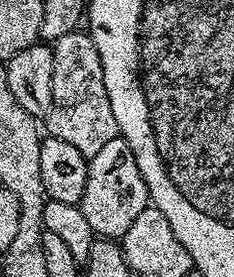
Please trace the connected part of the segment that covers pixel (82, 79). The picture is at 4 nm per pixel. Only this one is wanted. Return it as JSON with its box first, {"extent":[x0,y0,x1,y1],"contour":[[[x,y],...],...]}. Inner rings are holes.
{"extent":[45,30,119,158],"contour":[[[83,30],[57,38],[53,42],[51,53],[53,102],[45,117],[46,131],[64,142],[69,142],[74,149],[90,158],[119,136],[117,118],[113,118],[113,106],[105,90],[105,70],[101,66],[101,54],[97,54],[93,38]]]}

